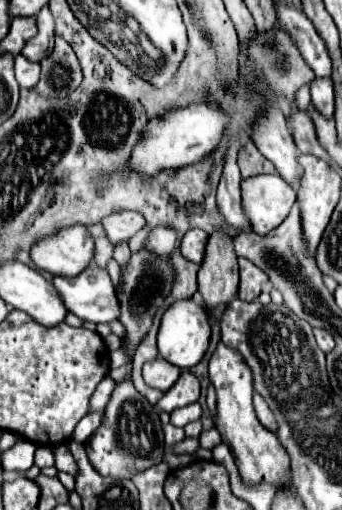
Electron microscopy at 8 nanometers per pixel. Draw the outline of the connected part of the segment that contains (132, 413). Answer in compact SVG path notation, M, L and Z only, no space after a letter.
M125 378L123 382L115 384L115 390L103 414L103 422L85 442L85 448L93 468L99 474L111 478L131 478L131 474L135 474L137 470L145 470L163 462L165 444L159 412L147 402L147 398L143 398L135 390L131 378Z

